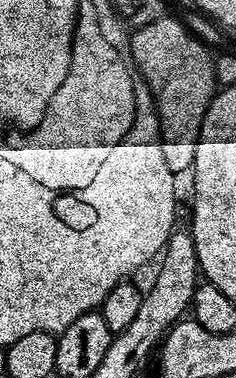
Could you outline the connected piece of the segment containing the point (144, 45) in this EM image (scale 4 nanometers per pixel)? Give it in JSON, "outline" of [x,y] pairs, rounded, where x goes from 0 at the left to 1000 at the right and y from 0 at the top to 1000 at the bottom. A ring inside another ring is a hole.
{"outline":[[[699,45],[555,85],[559,159],[593,185],[619,238],[661,275],[661,307],[678,312],[678,370],[703,439],[733,463],[809,455],[822,405],[839,405],[839,373],[856,320],[924,241],[903,138],[881,138],[847,103],[771,58]]]}

